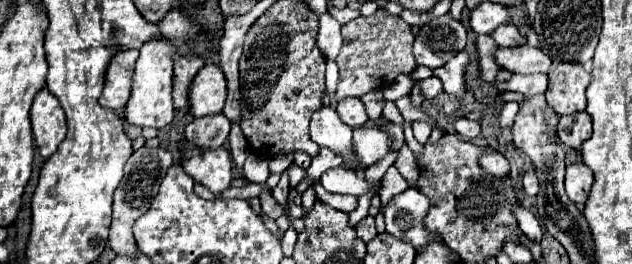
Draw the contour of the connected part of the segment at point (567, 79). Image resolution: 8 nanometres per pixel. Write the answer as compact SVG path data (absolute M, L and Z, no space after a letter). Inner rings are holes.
M562 62L548 72L548 90L546 100L558 114L574 114L586 108L586 86L590 74L582 64Z

